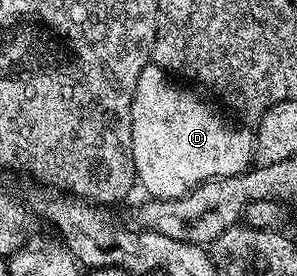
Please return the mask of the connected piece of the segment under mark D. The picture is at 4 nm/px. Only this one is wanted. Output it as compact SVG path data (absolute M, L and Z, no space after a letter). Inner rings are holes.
M145 66L141 69L141 77L137 77L137 89L131 102L131 159L135 163L135 178L138 186L143 186L153 199L176 199L206 179L242 175L252 166L255 154L255 141L250 130L242 131L227 123L228 116L222 110L214 111L197 92L186 91L174 82L178 83L162 67Z

